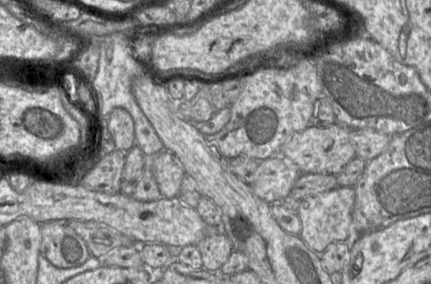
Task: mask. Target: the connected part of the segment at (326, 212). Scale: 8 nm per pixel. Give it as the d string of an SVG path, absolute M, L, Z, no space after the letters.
M338 186L333 190L302 199L297 211L302 224L300 238L318 254L322 254L335 242L352 239L352 210L354 203L355 190L353 187Z

